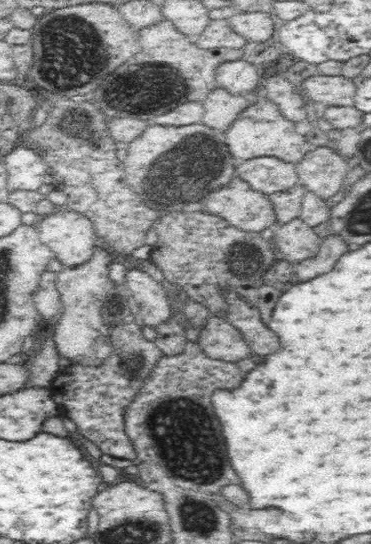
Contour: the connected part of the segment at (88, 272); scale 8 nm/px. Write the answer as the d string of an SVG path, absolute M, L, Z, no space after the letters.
M96 246L93 257L85 265L79 265L75 269L66 268L57 273L56 288L62 307L53 325L52 342L57 356L67 359L71 366L99 368L105 364L106 359L114 355L111 337L113 325L107 324L105 317L101 316L101 305L114 292L109 279L109 265L115 260L111 253Z

